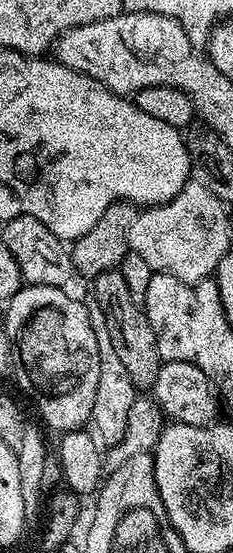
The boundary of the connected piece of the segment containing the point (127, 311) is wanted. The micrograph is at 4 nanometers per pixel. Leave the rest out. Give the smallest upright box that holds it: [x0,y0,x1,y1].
[91,269,162,389]

